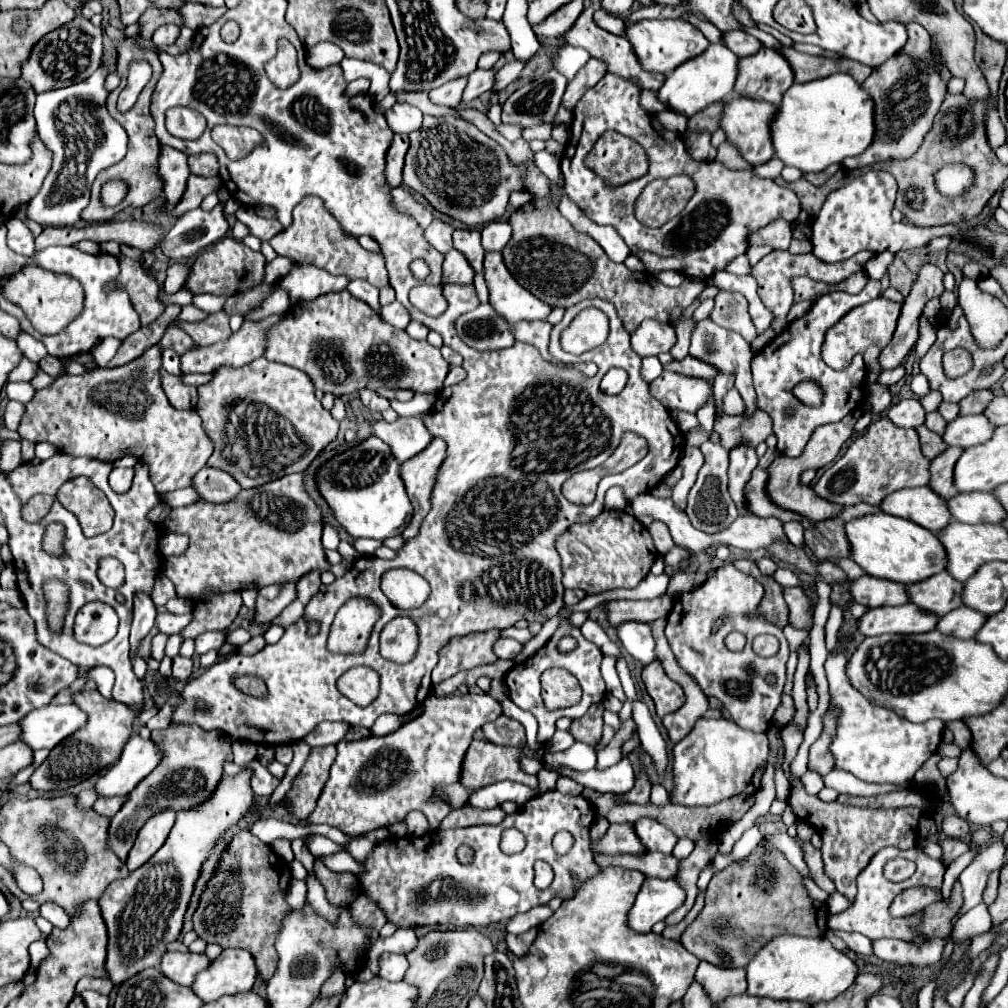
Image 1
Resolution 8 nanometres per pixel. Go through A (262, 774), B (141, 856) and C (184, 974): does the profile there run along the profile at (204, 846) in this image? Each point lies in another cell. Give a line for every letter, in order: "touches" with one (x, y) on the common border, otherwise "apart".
A: touches (251, 779)
B: touches (160, 848)
C: touches (162, 958)

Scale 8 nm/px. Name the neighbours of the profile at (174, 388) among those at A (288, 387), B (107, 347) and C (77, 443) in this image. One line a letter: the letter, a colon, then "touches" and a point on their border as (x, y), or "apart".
A: touches (196, 397)
B: apart
C: touches (172, 405)

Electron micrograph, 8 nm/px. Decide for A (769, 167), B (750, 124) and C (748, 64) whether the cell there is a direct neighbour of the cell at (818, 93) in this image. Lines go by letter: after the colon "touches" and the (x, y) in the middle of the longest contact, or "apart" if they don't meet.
A: touches (780, 159)
B: touches (770, 131)
C: touches (785, 93)

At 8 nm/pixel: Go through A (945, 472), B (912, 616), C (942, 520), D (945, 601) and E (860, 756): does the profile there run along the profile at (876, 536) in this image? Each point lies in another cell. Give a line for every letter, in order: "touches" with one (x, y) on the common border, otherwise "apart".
A: apart
B: apart
C: touches (910, 521)
D: touches (926, 578)
E: apart

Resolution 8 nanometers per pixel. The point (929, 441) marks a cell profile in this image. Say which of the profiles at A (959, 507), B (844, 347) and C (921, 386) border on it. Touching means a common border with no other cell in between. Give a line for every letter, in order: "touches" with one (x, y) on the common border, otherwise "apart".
A: apart
B: apart
C: apart

